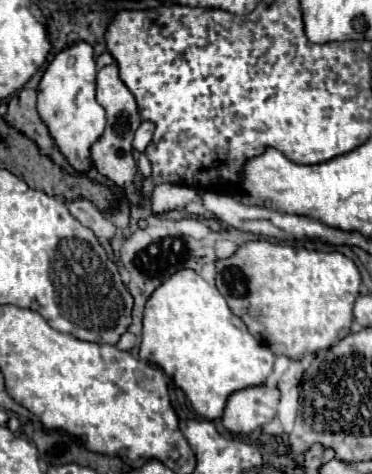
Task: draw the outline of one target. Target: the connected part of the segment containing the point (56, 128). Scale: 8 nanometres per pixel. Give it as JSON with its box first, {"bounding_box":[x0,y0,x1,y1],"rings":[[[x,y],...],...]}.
{"bounding_box":[38,41,106,173],"rings":[[[78,41],[76,45],[60,51],[48,65],[38,85],[38,113],[68,163],[78,173],[88,173],[92,165],[90,147],[102,137],[106,127],[106,111],[96,101],[96,63],[94,51],[88,43]]]}

